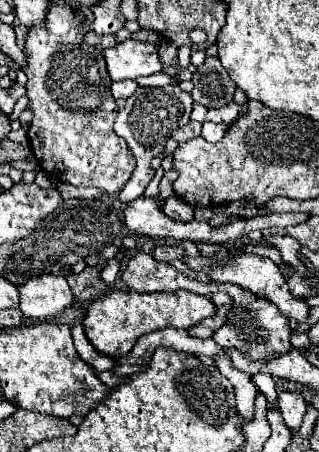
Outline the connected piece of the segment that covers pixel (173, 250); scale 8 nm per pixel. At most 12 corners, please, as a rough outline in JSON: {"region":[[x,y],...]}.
{"region":[[158,245],[154,259],[170,263],[184,257],[180,245]]}

